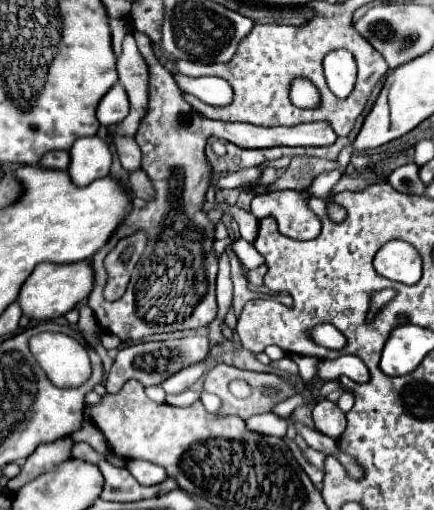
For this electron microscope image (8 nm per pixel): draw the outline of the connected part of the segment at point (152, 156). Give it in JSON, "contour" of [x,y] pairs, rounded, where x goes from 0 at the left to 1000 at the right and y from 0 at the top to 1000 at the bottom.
{"contour":[[[309,63],[309,75],[346,133],[341,224],[332,227],[309,275],[327,294],[327,333],[341,341],[359,380],[332,408],[309,408],[258,467],[281,467],[309,459],[318,447],[336,447],[341,482],[309,525],[290,576],[267,592],[249,592],[235,580],[235,565],[244,557],[235,510],[249,490],[235,486],[221,494],[212,506],[221,549],[217,569],[203,580],[203,600],[217,608],[230,643],[244,651],[253,647],[281,671],[290,671],[290,659],[300,667],[327,667],[350,655],[465,643],[498,624],[502,502],[488,486],[493,439],[465,416],[470,376],[484,357],[484,322],[470,306],[470,286],[484,267],[571,292],[756,286],[774,275],[774,259],[756,239],[717,239],[682,251],[608,251],[562,239],[535,243],[470,231],[419,192],[396,141],[387,141],[355,110],[341,71]]]}

